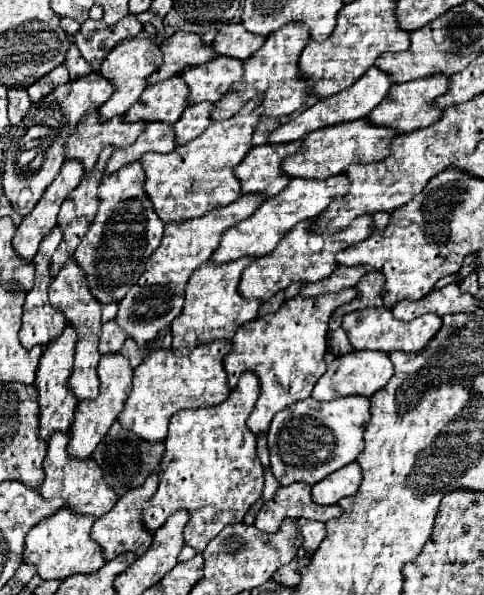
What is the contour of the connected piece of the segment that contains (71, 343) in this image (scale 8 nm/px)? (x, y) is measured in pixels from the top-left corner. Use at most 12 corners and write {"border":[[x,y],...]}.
{"border":[[75,330],[41,356],[39,438],[69,432],[75,396],[73,370]]}

